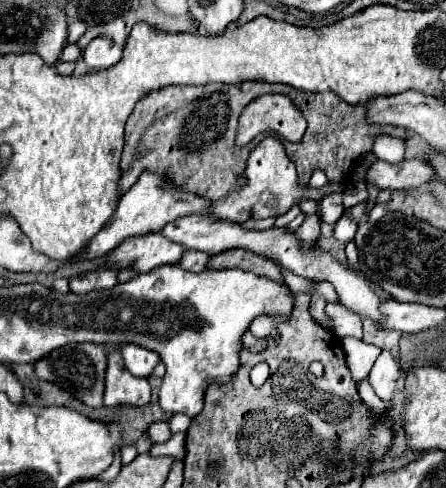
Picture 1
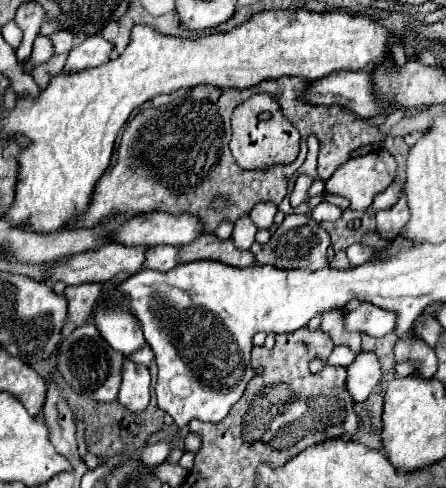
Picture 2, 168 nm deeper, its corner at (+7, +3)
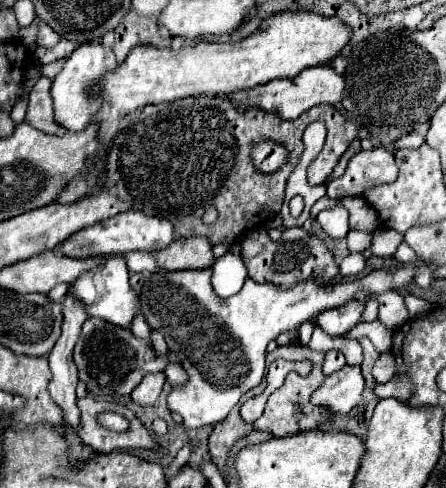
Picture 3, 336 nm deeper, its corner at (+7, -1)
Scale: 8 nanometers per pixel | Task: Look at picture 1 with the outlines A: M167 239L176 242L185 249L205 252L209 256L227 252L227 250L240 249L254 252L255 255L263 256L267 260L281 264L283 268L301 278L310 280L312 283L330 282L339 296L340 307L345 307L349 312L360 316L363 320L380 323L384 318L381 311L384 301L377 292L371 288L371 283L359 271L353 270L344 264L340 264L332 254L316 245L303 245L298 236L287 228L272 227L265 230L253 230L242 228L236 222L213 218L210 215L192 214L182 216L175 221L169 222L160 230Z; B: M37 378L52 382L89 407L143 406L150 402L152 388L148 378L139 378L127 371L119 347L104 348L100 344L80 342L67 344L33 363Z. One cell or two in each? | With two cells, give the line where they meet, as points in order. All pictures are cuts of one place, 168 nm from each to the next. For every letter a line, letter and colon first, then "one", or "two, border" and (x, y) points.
A: one
B: two, border (106, 350), (105, 371), (103, 373), (103, 405)

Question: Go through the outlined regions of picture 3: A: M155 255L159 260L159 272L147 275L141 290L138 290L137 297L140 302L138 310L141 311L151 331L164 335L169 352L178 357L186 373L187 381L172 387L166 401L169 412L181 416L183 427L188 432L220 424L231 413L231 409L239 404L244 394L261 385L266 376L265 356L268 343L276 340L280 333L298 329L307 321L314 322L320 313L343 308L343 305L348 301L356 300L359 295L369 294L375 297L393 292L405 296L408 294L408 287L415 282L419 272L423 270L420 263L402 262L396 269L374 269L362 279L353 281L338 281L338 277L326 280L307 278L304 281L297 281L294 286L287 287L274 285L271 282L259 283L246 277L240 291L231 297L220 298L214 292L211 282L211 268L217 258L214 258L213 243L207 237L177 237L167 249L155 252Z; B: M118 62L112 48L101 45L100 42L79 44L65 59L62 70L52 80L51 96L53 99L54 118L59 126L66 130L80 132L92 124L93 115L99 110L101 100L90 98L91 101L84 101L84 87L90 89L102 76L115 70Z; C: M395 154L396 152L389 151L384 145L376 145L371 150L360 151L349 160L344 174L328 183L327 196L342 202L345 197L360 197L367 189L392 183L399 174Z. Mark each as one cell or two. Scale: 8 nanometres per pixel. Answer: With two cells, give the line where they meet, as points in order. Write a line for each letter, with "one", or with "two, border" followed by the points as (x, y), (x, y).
A: two, border (159, 268), (165, 270), (210, 268)
B: one
C: one

